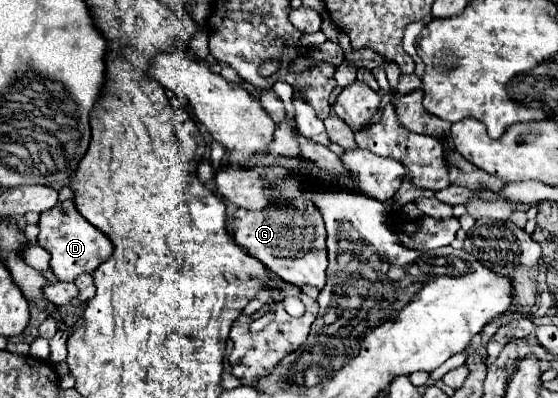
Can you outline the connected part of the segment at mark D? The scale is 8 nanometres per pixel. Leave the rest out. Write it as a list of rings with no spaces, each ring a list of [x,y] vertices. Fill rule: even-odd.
[[[67,199],[41,213],[37,245],[51,253],[51,271],[61,281],[73,281],[81,273],[93,273],[103,261],[111,257],[111,241],[75,209],[73,199]]]

